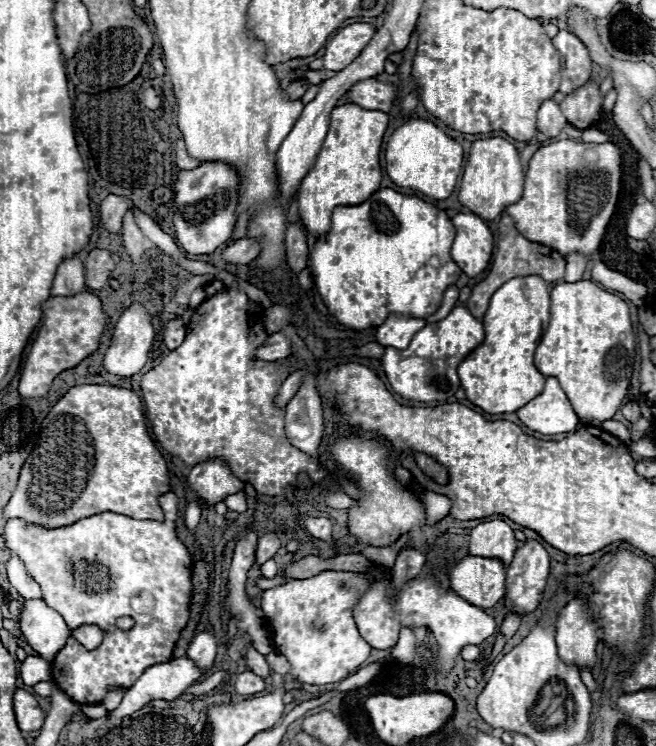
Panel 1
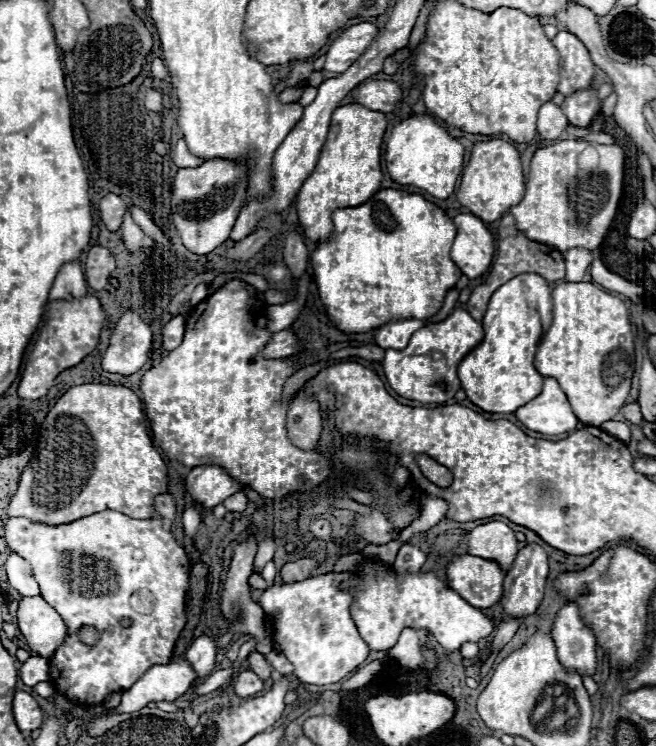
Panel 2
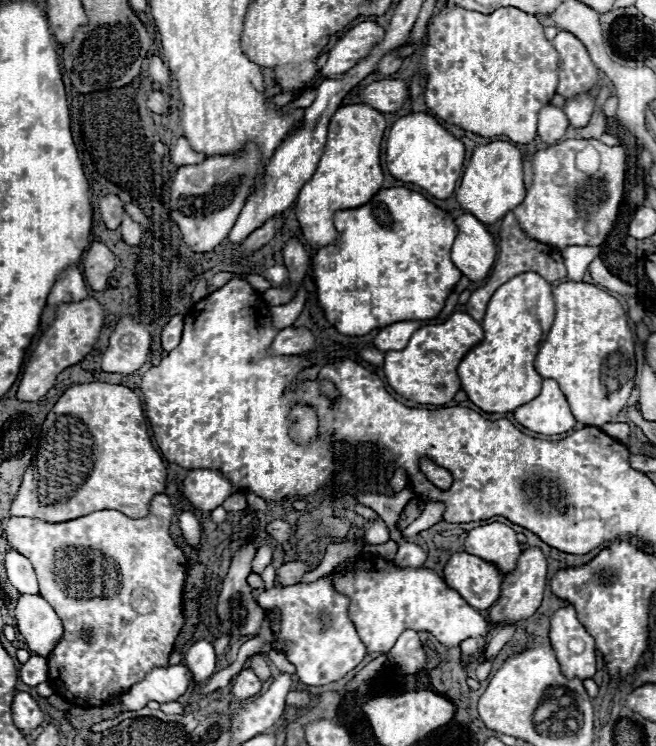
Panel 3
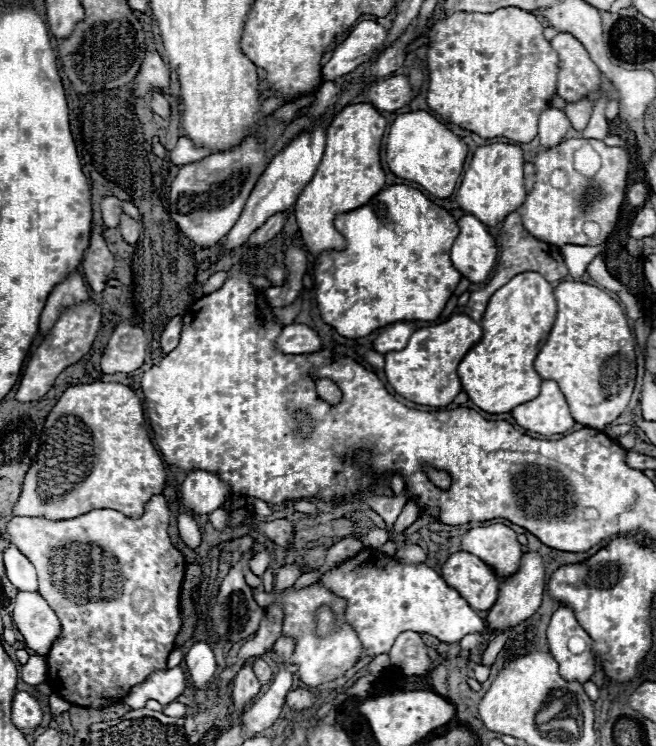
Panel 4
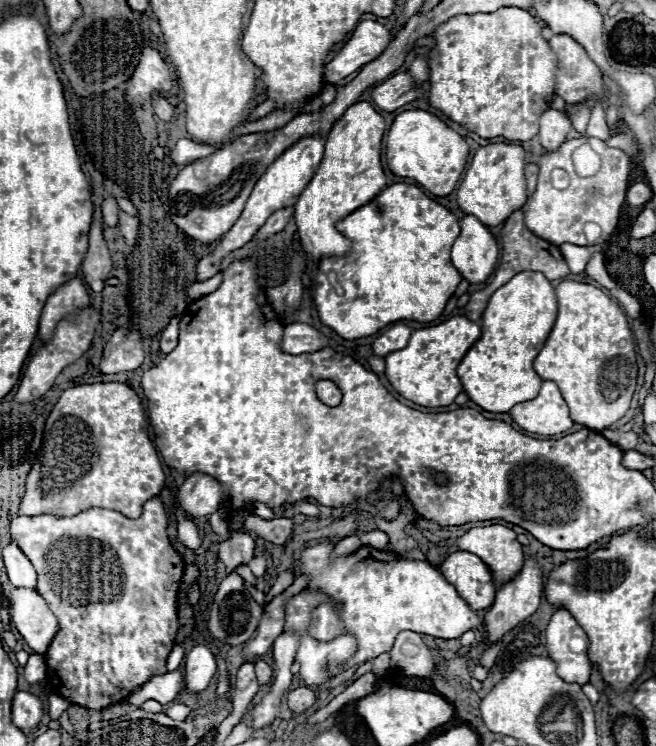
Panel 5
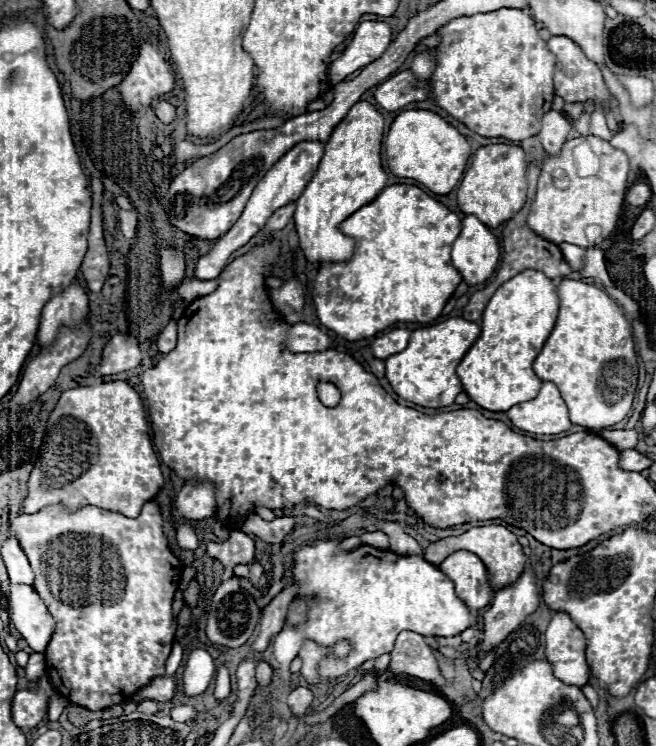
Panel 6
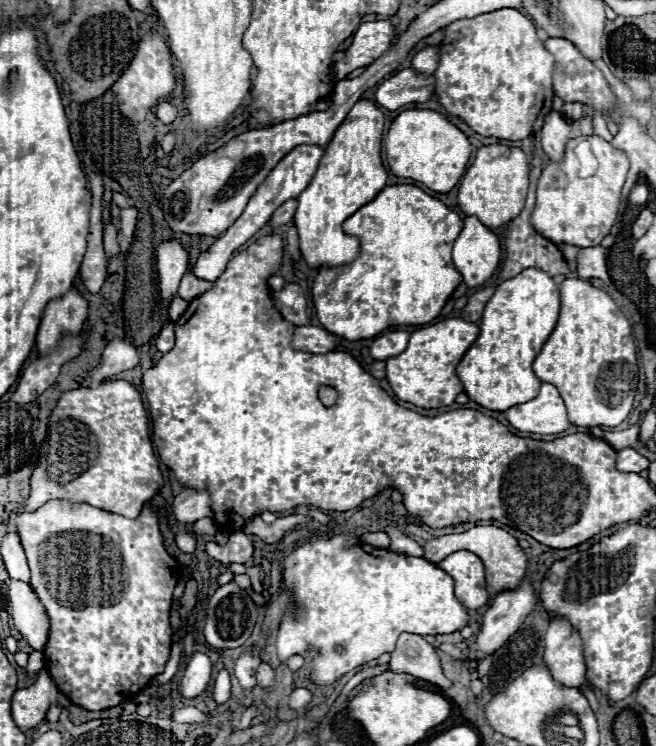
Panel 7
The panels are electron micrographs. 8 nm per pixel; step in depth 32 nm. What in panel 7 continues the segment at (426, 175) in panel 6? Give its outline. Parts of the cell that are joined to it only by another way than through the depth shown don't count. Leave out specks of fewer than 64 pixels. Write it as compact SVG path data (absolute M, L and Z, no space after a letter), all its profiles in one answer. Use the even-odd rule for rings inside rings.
M434 110L400 112L390 124L384 148L388 156L388 166L396 176L418 180L440 194L450 192L458 184L472 152L466 134L462 134L454 124L450 124L442 114Z

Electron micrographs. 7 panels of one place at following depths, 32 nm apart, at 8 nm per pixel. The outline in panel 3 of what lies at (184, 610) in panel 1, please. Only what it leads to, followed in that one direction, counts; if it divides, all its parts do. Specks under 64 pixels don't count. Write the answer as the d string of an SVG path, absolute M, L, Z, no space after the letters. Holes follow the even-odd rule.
M156 494L146 518L128 518L118 510L100 510L88 516L50 524L32 518L10 518L6 524L6 540L34 566L40 596L56 610L64 624L64 636L48 656L48 684L56 694L74 706L98 708L110 696L124 694L156 666L166 666L174 650L174 640L184 626L182 592L186 586L186 556L170 536L174 506L166 494ZM84 632L92 632L92 640L84 640Z

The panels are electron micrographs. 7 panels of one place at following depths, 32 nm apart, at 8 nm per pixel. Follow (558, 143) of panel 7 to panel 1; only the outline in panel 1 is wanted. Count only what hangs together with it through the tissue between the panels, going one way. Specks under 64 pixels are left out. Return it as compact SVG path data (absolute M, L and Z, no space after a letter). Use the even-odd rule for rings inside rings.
M546 100L538 110L538 130L544 132L548 138L558 136L566 126L566 118L562 116L558 104L554 100Z

